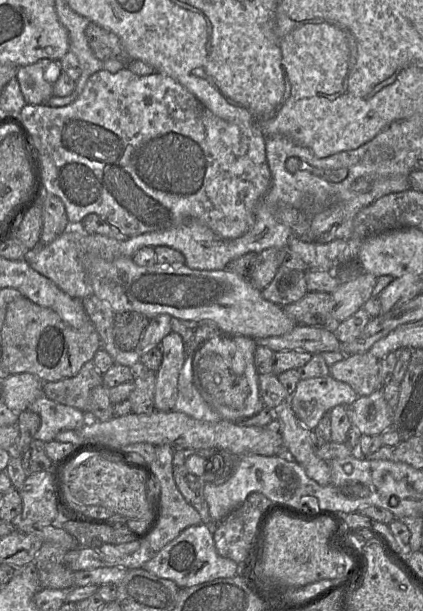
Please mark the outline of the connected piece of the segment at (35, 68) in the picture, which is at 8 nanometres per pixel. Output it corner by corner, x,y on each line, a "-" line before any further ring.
41,59
17,69
16,78
26,104
46,104
53,97
54,83
47,81
44,77
46,69
53,67
50,60
56,60
56,65
62,70
61,61
58,59

